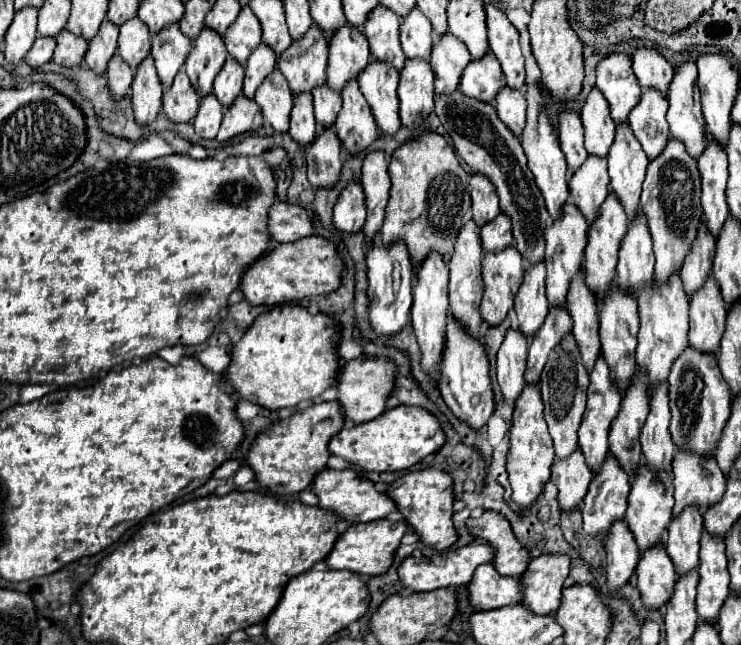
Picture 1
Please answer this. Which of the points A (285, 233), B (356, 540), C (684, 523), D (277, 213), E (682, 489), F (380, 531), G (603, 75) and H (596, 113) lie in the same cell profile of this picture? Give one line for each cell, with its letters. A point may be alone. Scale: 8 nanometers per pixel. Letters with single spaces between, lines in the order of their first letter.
A D
B F
C
E
G
H

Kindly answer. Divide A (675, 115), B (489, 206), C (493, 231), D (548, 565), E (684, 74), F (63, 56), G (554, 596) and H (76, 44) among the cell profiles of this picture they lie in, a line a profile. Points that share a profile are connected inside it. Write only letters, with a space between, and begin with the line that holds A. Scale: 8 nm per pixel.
A E
B
C
D G
F H

